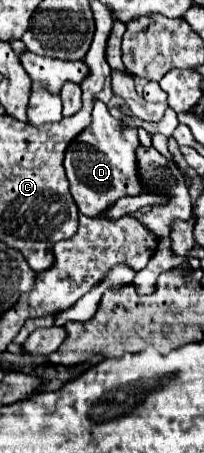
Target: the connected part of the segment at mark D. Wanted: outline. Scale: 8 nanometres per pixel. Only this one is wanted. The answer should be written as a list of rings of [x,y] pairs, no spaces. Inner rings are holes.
[[[95,103],[91,125],[69,145],[65,153],[65,171],[71,183],[71,195],[79,211],[87,217],[105,217],[107,209],[125,195],[141,195],[143,183],[137,171],[137,131],[117,131],[117,119],[111,117],[105,103]]]

